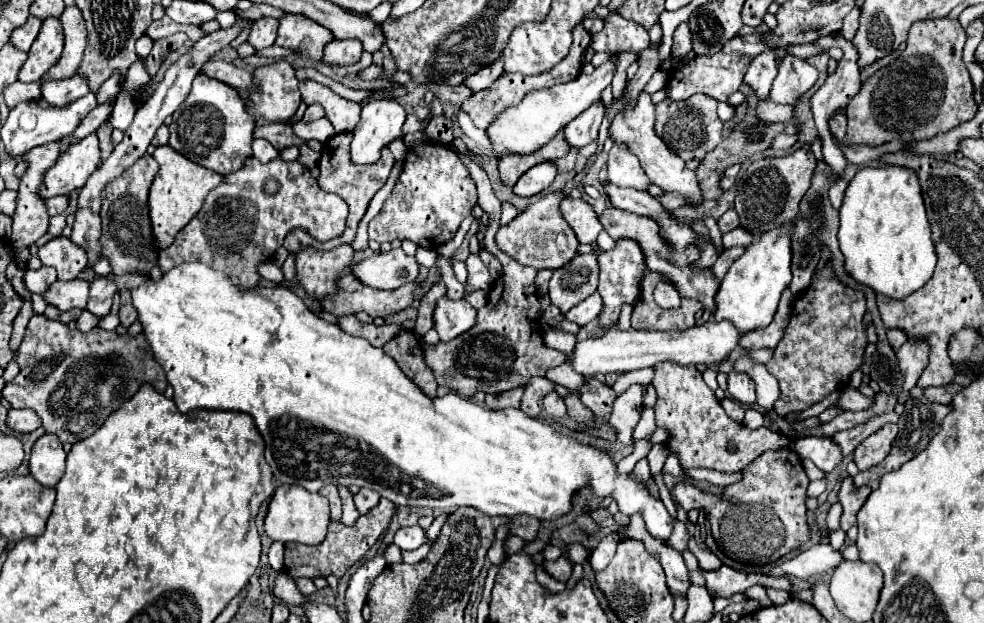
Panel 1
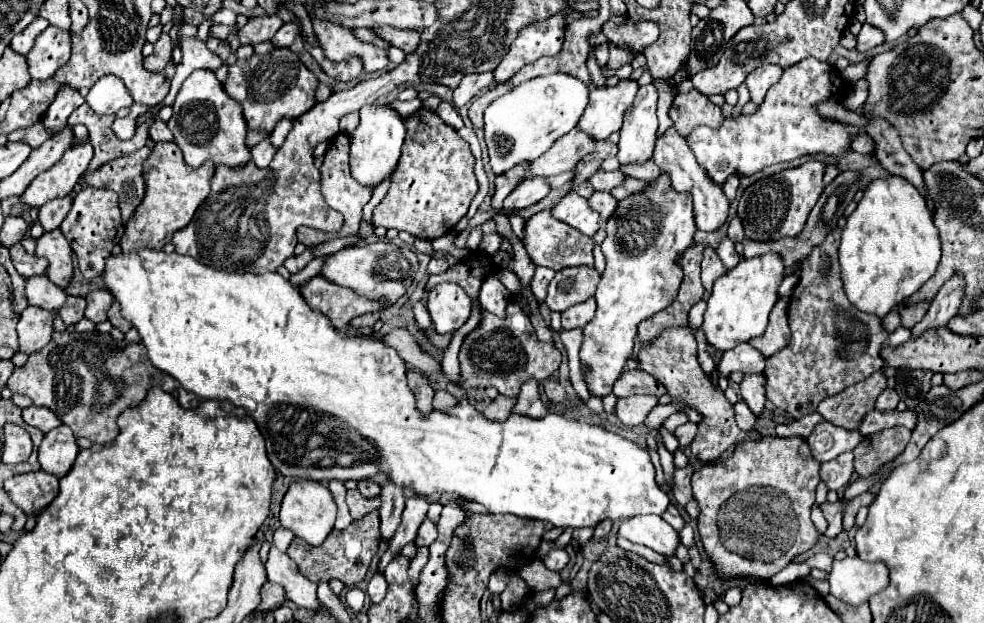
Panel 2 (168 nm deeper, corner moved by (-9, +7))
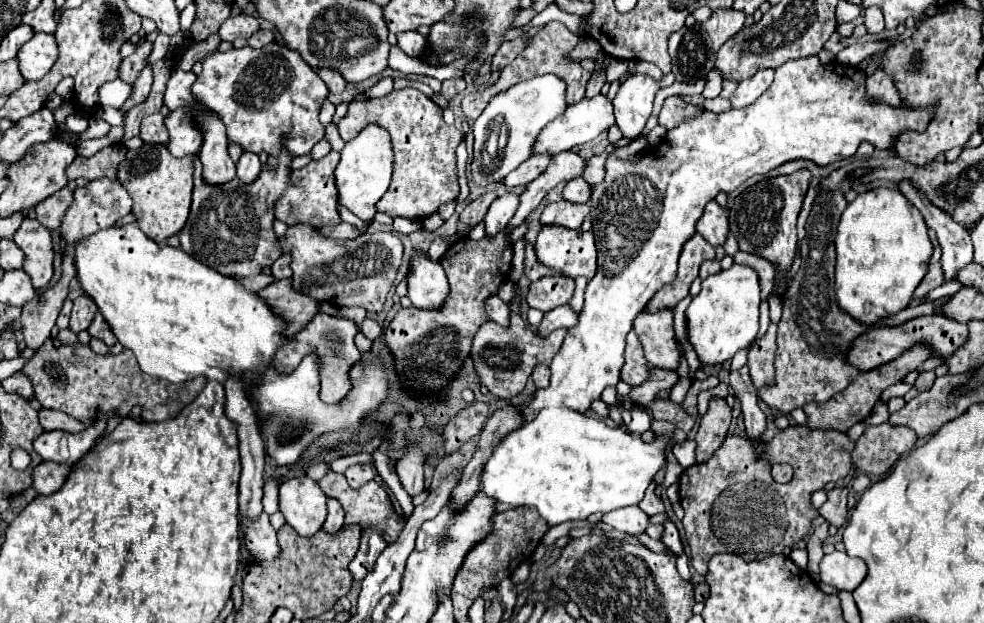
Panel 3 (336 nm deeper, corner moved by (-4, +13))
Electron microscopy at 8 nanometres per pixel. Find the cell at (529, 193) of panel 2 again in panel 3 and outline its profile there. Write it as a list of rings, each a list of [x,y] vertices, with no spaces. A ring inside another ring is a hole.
[[[508,191],[506,195],[496,197],[484,217],[486,237],[494,237],[496,233],[504,231],[514,213],[516,213],[516,193]]]

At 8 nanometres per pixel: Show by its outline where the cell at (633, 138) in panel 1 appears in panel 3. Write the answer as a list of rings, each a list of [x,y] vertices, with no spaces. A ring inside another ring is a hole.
[[[716,201],[708,203],[708,207],[704,209],[704,215],[698,221],[698,233],[704,235],[704,239],[718,247],[726,243],[728,237],[728,213],[726,209],[722,209]]]

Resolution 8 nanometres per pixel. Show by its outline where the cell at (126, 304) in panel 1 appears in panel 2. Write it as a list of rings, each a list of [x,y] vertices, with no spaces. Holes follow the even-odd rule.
[[[115,301],[113,303],[113,307],[109,309],[109,317],[107,317],[115,327],[119,327],[123,333],[127,333],[129,331],[129,327],[131,327],[131,323],[121,315],[121,309],[119,309],[119,303]]]

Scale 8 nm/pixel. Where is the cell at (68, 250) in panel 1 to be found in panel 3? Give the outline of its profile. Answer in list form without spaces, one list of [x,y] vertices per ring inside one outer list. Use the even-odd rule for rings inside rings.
[[[24,219],[14,235],[14,243],[24,251],[22,269],[32,279],[34,289],[44,289],[52,279],[52,239],[50,231],[36,219]]]

